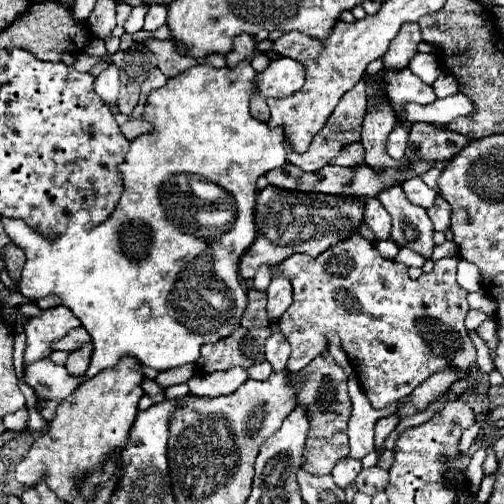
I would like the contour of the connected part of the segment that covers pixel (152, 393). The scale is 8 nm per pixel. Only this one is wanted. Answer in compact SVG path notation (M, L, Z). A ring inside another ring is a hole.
M144 379L142 389L144 389L144 393L152 399L152 403L160 403L160 401L166 399L166 397L164 397L164 389L162 389L158 383L154 383L152 379Z

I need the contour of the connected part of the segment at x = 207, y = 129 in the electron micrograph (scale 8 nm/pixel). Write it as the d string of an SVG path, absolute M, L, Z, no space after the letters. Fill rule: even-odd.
M242 61L234 69L196 65L168 79L162 89L152 91L148 95L142 119L152 123L154 129L148 135L136 137L130 143L124 163L118 165L122 171L124 193L104 223L86 231L70 223L62 235L46 237L20 219L2 217L2 225L12 243L26 253L26 265L22 269L18 291L30 301L46 295L58 295L62 305L78 315L82 327L90 333L94 343L90 367L82 377L70 375L64 365L52 363L48 357L24 365L22 381L30 385L40 399L72 403L70 397L80 383L106 367L114 367L124 355L132 355L142 365L160 371L196 363L200 345L212 341L216 343L218 339L228 337L228 333L240 323L248 297L246 289L240 285L238 263L256 239L256 181L260 175L266 175L268 171L286 163L286 151L282 145L284 131L268 131L268 125L256 121L248 111L254 77L256 71L252 69L250 61ZM222 213L224 217L232 215L234 225L212 241L214 223L208 219L216 219ZM204 281L222 283L220 289L226 291L232 303L226 311L218 311L202 301L198 285Z

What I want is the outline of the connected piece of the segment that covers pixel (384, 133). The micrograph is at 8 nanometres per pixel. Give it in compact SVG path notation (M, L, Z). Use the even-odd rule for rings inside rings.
M382 99L382 103L376 105L374 111L366 113L364 125L362 125L362 139L360 139L360 143L364 145L364 151L366 151L364 163L374 169L406 171L408 169L406 161L396 161L392 157L388 157L388 153L386 153L388 133L398 123L392 113L394 111L386 99Z

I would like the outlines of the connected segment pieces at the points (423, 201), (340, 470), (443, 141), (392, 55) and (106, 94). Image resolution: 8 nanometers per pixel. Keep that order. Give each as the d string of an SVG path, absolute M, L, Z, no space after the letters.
M412 177L412 179L408 179L408 181L404 181L404 193L406 193L406 197L412 201L412 203L416 203L416 205L420 205L420 207L424 207L424 209L428 209L428 207L432 207L434 205L434 199L436 199L436 191L434 189L430 189L420 177Z
M346 457L346 459L340 459L340 463L336 463L336 467L332 471L332 477L342 489L346 489L358 473L360 473L360 459Z
M414 123L410 127L410 139L406 147L406 159L414 161L448 161L458 155L468 139L452 131L444 131L432 123Z
M404 23L384 55L384 67L394 67L394 69L408 67L410 59L418 53L416 51L418 43L420 43L420 25Z
M110 55L104 57L104 61L108 63L108 67L94 79L94 91L110 105L116 107L116 99L118 99L118 91L120 91L120 69L112 63Z

